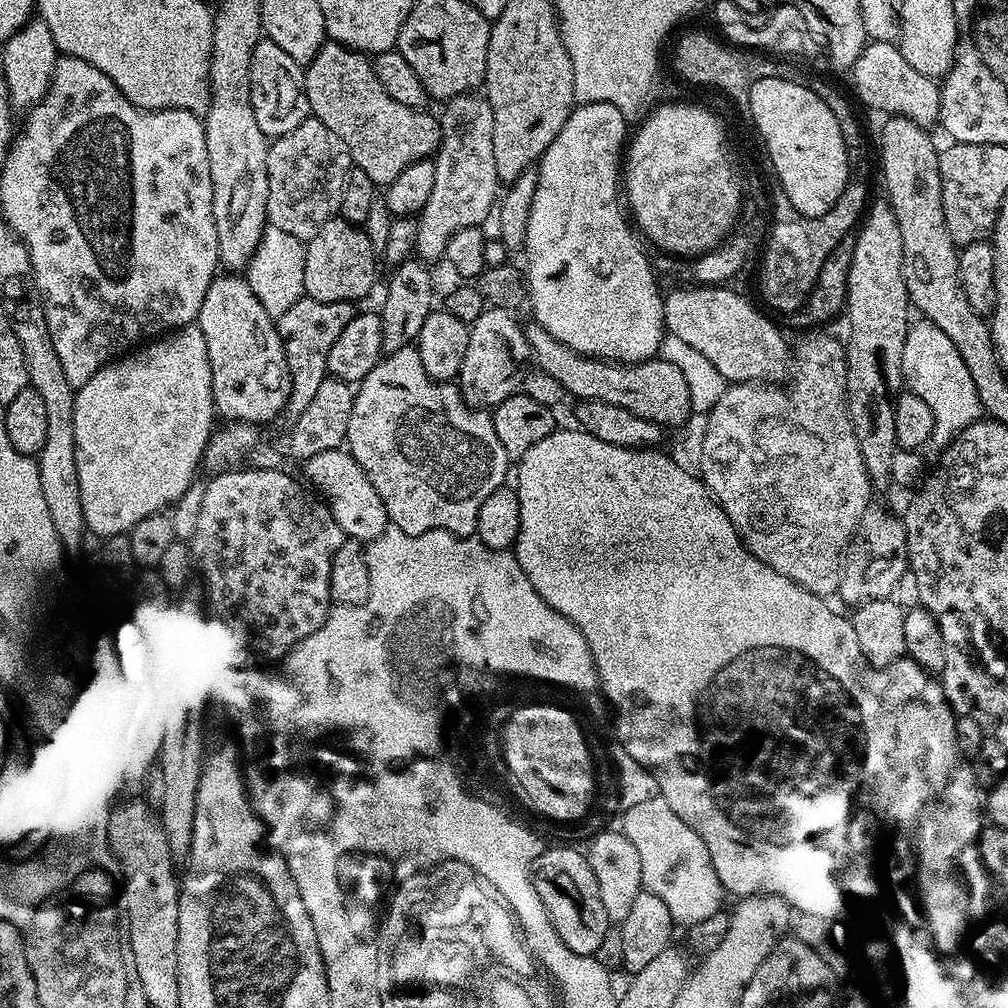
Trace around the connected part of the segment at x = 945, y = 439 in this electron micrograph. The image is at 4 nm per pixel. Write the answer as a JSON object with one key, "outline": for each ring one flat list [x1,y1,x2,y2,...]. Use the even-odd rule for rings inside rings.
{"outline":[[917,319,909,327,906,334,906,346,902,354,902,370,907,391,913,392,934,414,931,443,947,446,966,426,981,419,982,409,978,390,974,390,974,378,970,378,970,370,966,370,966,362,962,362,962,354,929,320]]}

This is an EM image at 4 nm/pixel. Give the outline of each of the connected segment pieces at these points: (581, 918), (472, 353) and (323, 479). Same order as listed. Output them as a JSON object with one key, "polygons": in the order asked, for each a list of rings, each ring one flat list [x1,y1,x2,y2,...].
{"polygons":[[[545,847,544,853,532,863,532,881,538,898,542,898,542,906,546,906,546,914,550,914,554,930,558,930,558,938,562,938,574,954,596,956,602,938,610,931,610,921,598,894,598,878,594,878,594,870,590,870,587,855,576,848]],[[488,306,470,324,458,387,462,398,472,408,491,410,521,387,522,377,530,364,530,349,528,333,522,324,520,328,514,317,511,311]],[[340,448,326,450,325,453,303,461,302,468,305,476,303,479,328,505,332,517,336,519,347,539,367,542,378,538,390,527,386,506,382,498,378,498,378,490,374,490,370,478,366,478,362,466,358,466,351,452]]]}

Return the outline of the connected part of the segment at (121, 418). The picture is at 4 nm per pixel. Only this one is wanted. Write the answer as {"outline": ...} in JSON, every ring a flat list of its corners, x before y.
{"outline":[[196,322,161,335,131,354,121,355,76,389,74,462,87,531,99,538,122,536,131,532,142,518,163,513,171,504,178,503,187,494,196,467,201,467,208,439,214,431,212,416,210,358,206,338]]}

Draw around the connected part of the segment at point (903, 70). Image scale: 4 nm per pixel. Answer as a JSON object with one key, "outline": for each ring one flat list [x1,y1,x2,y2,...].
{"outline":[[877,40,868,43,858,62,854,62,850,69,850,76,856,87,855,99,860,99,866,107,876,112,884,112,888,116,905,116,926,129,931,129,940,119,940,84,931,76,918,74,918,70,914,70,914,66,902,58,895,43]]}

